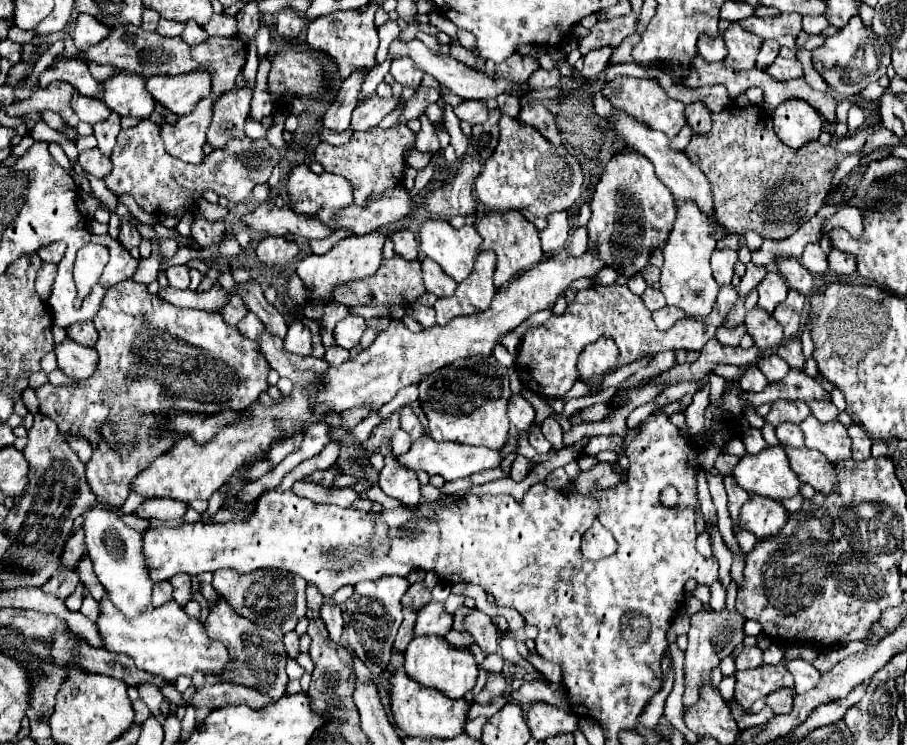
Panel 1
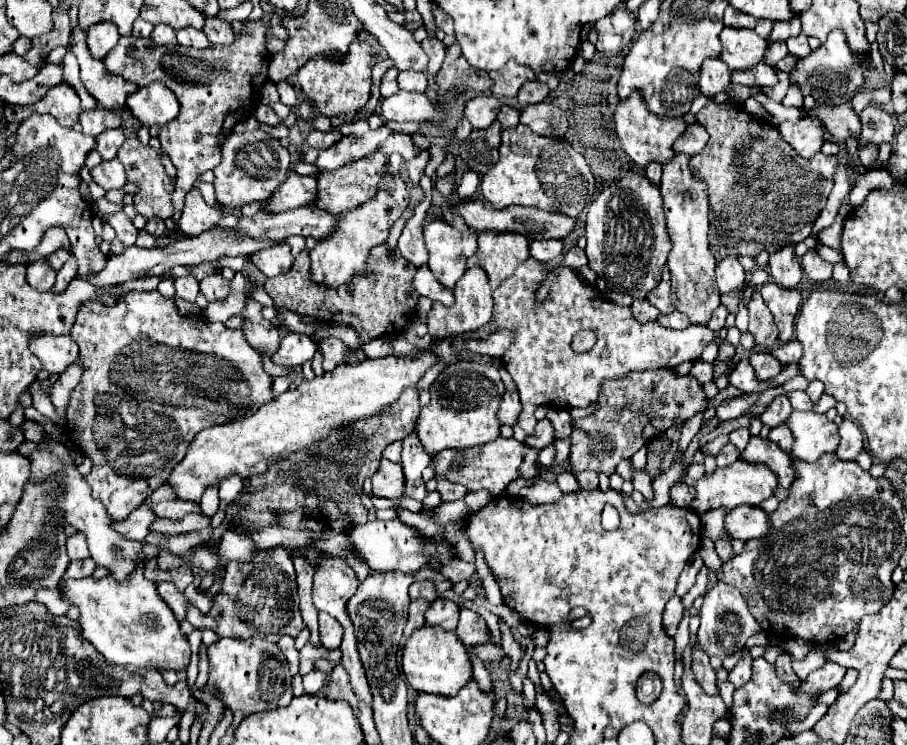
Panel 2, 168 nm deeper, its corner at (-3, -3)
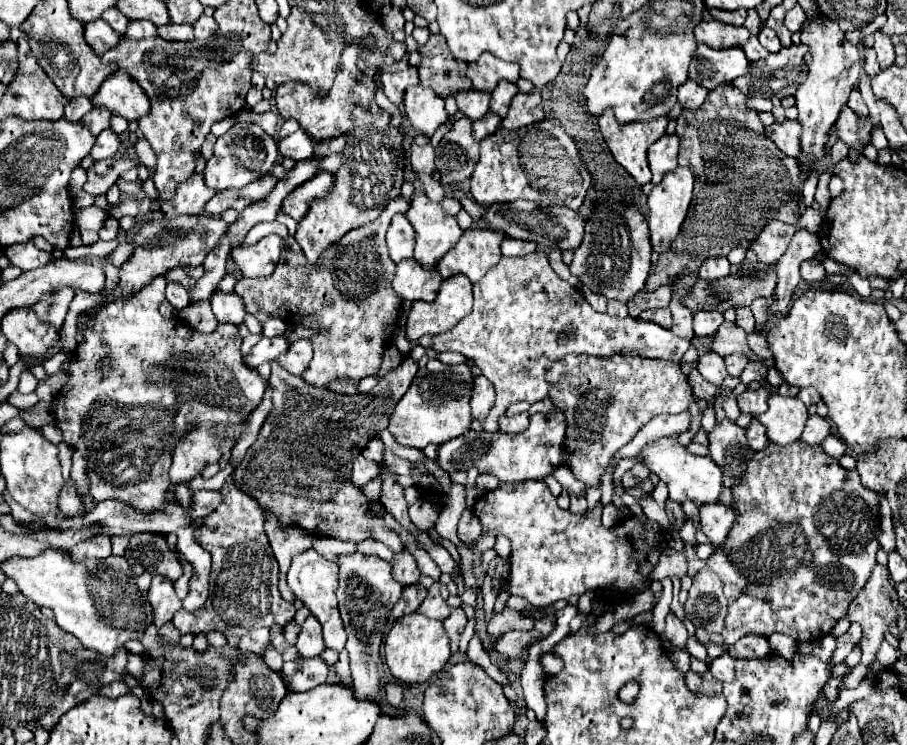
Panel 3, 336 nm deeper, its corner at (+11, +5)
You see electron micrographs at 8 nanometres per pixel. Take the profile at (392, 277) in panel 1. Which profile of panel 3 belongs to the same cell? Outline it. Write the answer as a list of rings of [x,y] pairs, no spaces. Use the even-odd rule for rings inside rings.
[[[397,196],[393,198],[381,216],[361,228],[347,232],[341,240],[331,244],[315,264],[309,264],[301,246],[293,236],[281,242],[281,260],[275,272],[269,278],[243,278],[237,282],[235,292],[243,298],[247,314],[253,314],[259,324],[263,324],[269,316],[285,320],[285,314],[293,316],[293,324],[315,330],[317,334],[311,336],[313,344],[313,360],[309,368],[301,374],[301,378],[317,388],[327,388],[333,380],[361,380],[365,376],[373,376],[381,366],[381,356],[387,340],[395,332],[397,316],[401,308],[401,298],[391,288],[391,280],[395,274],[395,262],[387,254],[385,232],[391,218],[399,212],[407,212],[411,206],[411,198]]]

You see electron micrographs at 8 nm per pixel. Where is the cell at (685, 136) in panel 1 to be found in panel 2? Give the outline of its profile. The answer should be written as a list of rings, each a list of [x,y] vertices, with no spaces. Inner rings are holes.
[[[675,154],[663,166],[661,192],[667,216],[667,232],[673,242],[673,248],[667,258],[671,270],[671,300],[673,306],[687,314],[691,324],[707,324],[713,310],[719,306],[719,288],[715,284],[715,256],[709,244],[709,202],[707,186],[699,184],[691,176],[689,158],[685,154]]]

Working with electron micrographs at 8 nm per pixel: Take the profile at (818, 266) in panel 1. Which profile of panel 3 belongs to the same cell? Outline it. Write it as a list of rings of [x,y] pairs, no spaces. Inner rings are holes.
[[[813,258],[813,260],[807,260],[805,264],[801,264],[801,278],[805,282],[821,282],[821,280],[825,280],[825,276],[827,276],[827,272],[819,260]]]

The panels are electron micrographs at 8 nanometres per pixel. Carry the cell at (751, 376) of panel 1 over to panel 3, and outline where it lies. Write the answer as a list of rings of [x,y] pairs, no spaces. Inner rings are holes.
[[[705,352],[705,354],[701,354],[699,360],[697,360],[697,370],[699,370],[699,374],[701,374],[707,382],[717,384],[717,386],[721,386],[721,382],[723,382],[725,376],[727,376],[723,358],[721,358],[719,354],[715,354],[715,352]]]

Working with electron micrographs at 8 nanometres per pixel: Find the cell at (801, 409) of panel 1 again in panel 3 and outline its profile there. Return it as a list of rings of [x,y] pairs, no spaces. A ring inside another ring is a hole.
[[[747,388],[743,394],[737,396],[737,402],[739,402],[741,412],[755,416],[755,414],[763,414],[765,412],[767,398],[769,398],[769,392],[765,388],[757,388],[757,390]]]

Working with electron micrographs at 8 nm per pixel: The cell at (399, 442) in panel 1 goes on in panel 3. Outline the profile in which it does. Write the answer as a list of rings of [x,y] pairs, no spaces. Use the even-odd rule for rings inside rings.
[[[375,436],[365,448],[363,448],[363,456],[365,458],[369,458],[369,460],[375,460],[375,462],[381,462],[383,460],[383,450],[385,450],[385,446],[383,446],[383,442],[381,442],[381,438],[379,436]]]

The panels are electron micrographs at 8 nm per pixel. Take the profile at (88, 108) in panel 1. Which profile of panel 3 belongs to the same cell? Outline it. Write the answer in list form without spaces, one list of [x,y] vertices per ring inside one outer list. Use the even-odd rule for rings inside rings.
[[[93,108],[89,114],[85,114],[83,122],[93,132],[93,136],[97,136],[111,126],[111,112],[107,108]]]

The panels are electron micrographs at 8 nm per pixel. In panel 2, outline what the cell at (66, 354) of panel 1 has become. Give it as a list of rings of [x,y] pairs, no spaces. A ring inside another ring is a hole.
[[[41,336],[31,342],[31,352],[49,374],[61,374],[79,358],[79,348],[71,336]]]

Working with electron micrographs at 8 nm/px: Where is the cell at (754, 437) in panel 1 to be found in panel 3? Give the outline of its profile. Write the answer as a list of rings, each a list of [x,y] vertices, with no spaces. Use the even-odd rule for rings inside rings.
[[[725,418],[723,422],[715,424],[713,432],[709,432],[707,438],[709,438],[709,444],[707,444],[707,448],[709,448],[709,456],[711,456],[711,460],[721,468],[723,476],[739,478],[739,476],[745,472],[745,468],[747,468],[749,456],[755,454],[755,452],[749,452],[749,446],[745,444],[745,430],[739,428],[739,426],[737,426],[735,422],[731,422],[729,418]]]

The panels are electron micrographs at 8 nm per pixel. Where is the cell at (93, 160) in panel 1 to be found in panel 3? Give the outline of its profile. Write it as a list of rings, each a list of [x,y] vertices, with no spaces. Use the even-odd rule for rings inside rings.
[[[109,158],[109,160],[101,160],[101,162],[95,162],[89,170],[87,170],[87,184],[83,186],[83,190],[91,196],[99,196],[99,194],[105,194],[113,184],[115,180],[129,168],[133,168],[135,162],[129,160],[129,158]]]

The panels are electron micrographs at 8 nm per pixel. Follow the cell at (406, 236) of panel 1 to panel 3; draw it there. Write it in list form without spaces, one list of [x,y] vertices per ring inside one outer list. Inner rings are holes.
[[[405,214],[393,216],[389,232],[387,232],[387,248],[389,248],[389,256],[395,264],[399,260],[413,256],[415,232],[413,232],[413,226],[409,224],[409,220],[405,218]]]

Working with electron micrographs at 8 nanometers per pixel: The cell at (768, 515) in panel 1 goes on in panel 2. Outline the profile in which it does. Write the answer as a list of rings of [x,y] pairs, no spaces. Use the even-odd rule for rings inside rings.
[[[739,506],[727,512],[725,528],[731,534],[731,538],[737,540],[751,540],[751,538],[763,538],[767,536],[767,530],[771,530],[769,514],[759,506]]]

